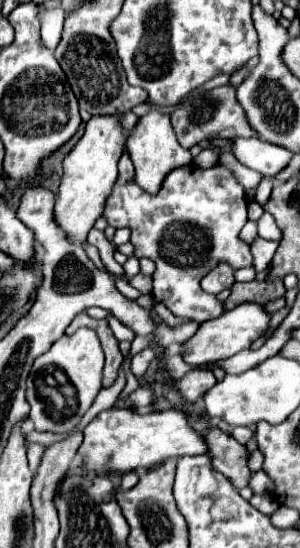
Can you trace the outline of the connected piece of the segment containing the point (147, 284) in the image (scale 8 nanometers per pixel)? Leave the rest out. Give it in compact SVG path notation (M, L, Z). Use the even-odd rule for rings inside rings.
M139 273L130 279L129 283L139 290L141 294L148 294L152 291L152 276Z

